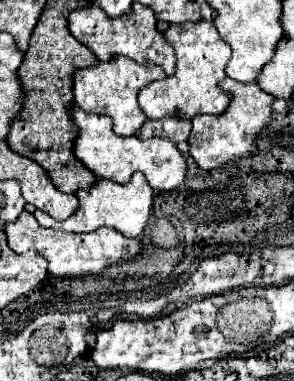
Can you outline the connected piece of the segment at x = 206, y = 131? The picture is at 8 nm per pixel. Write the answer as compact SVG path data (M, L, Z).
M231 78L221 82L221 90L229 92L231 102L223 114L197 114L193 118L193 130L189 136L189 154L203 170L219 168L227 162L235 162L241 156L249 156L255 152L255 138L257 134L269 124L271 120L271 102L275 100L269 96L257 82L241 84Z

